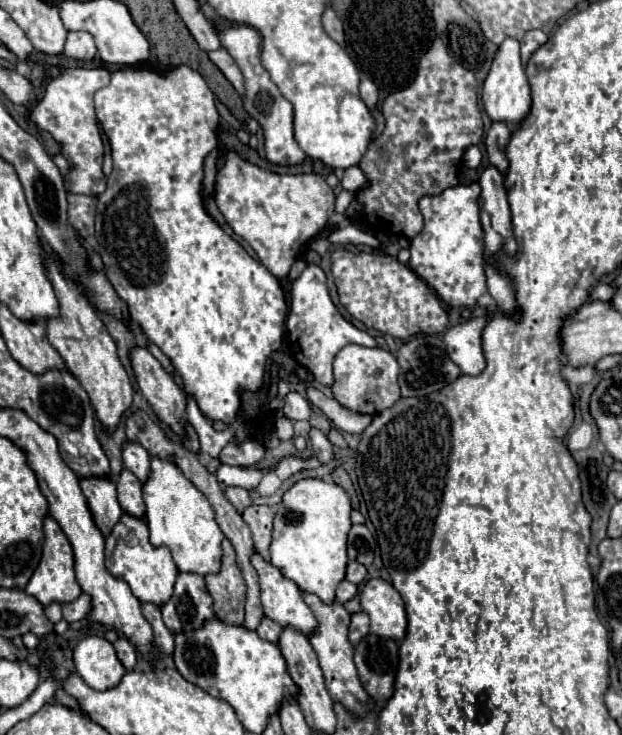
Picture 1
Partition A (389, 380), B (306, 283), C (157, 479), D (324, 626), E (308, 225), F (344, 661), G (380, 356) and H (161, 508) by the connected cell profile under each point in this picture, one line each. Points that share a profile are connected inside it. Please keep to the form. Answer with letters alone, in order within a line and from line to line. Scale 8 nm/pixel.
A G
B
C H
D F
E

